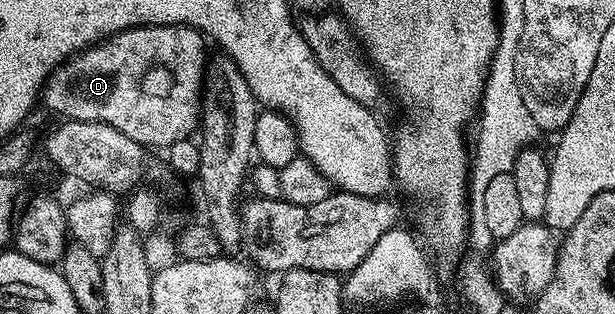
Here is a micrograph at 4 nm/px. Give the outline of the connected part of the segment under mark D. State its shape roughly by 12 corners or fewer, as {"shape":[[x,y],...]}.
{"shape":[[116,32],[60,64],[40,103],[146,150],[198,131],[206,37]]}

